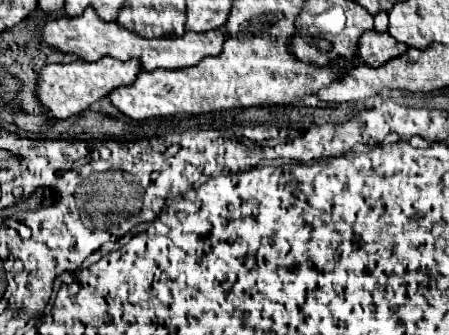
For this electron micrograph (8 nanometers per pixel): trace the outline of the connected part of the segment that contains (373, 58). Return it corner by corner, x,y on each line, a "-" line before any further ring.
368,30
362,34
358,42
358,52
364,64
368,66
382,66
386,60
392,60
394,56
400,56
406,52
406,44
394,40
388,32
376,32

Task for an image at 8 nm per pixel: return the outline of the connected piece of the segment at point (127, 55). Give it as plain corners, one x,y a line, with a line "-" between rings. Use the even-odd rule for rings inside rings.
86,8
82,16
76,18
56,18
56,20
46,20
44,26
40,28
40,40
44,44
48,44
54,50
60,52
72,52
82,60
88,62
96,62
104,56
112,56
116,60
130,60
130,58
138,58
142,62
142,70
156,70
156,68
166,68
166,70
174,70
174,68
186,68
186,66
194,66
198,64
198,60
202,60
204,56
216,56
216,52
222,50
222,42
224,42
224,34
218,30
208,30
208,32
186,32
180,38
174,40
164,40
164,38
142,38
122,26
118,26
116,22
106,22
102,20
94,8

